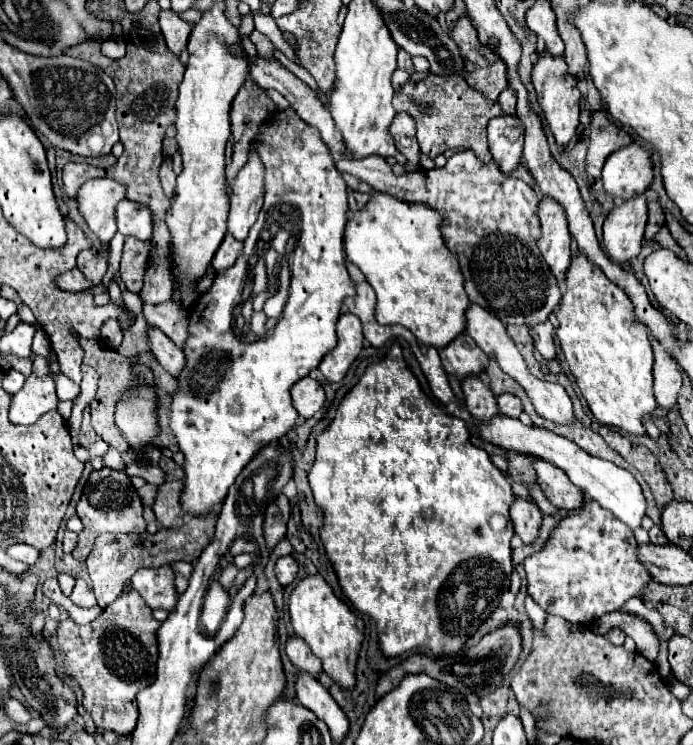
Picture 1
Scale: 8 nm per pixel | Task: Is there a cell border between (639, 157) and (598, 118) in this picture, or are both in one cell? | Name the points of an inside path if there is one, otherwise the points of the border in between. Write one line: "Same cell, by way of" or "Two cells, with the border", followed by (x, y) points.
Two cells, with the border (600, 178), (602, 168), (608, 156), (612, 152), (617, 152), (620, 148), (625, 148), (633, 143)

